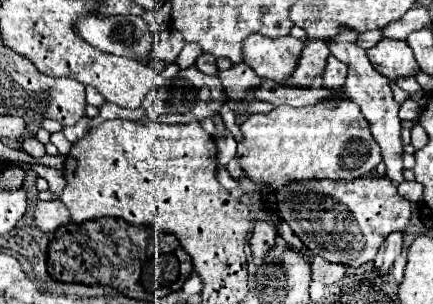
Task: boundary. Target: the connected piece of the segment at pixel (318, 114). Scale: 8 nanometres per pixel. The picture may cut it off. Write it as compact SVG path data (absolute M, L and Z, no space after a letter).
M330 98L320 100L314 106L304 108L292 108L292 106L278 106L272 112L254 114L240 126L244 140L238 144L238 156L242 158L242 170L248 178L252 178L258 186L272 186L280 188L294 180L306 180L306 178L330 178L330 180L352 180L366 176L372 172L380 162L380 146L370 134L370 124L362 116L362 110L358 104L350 102L348 98Z

